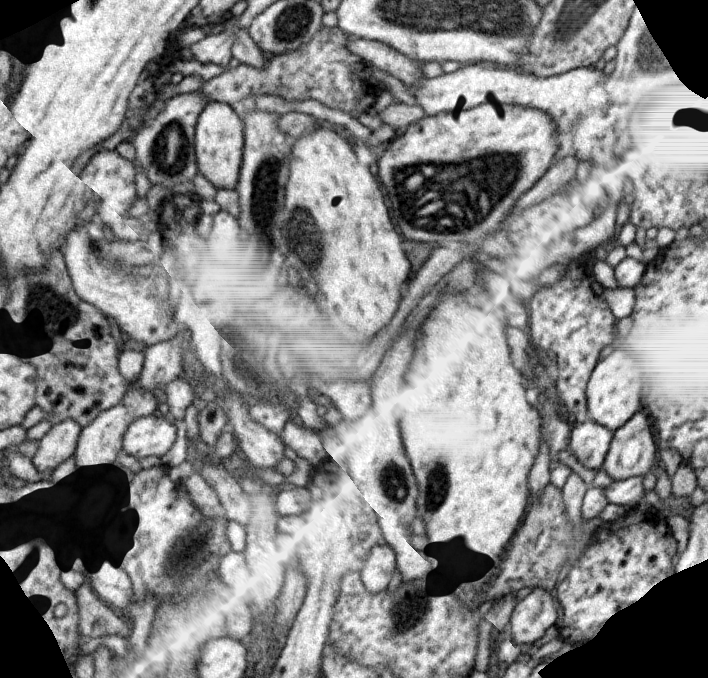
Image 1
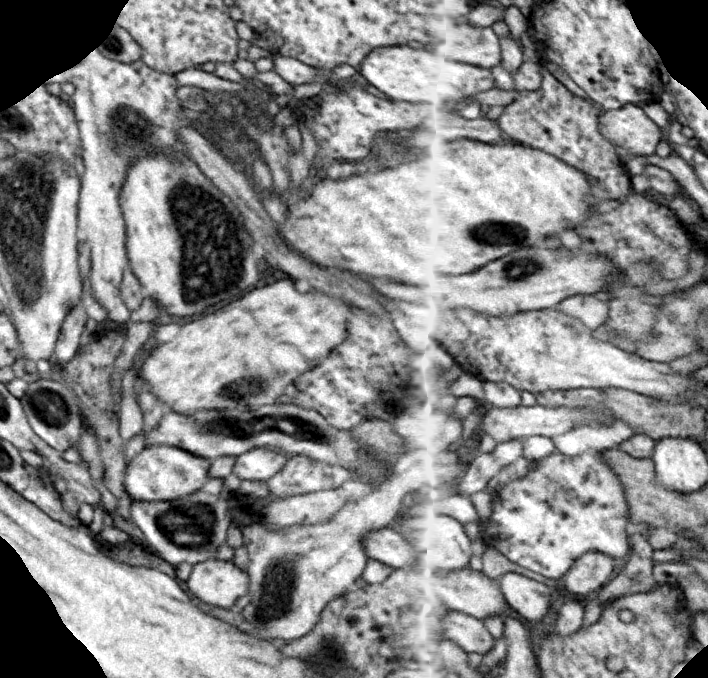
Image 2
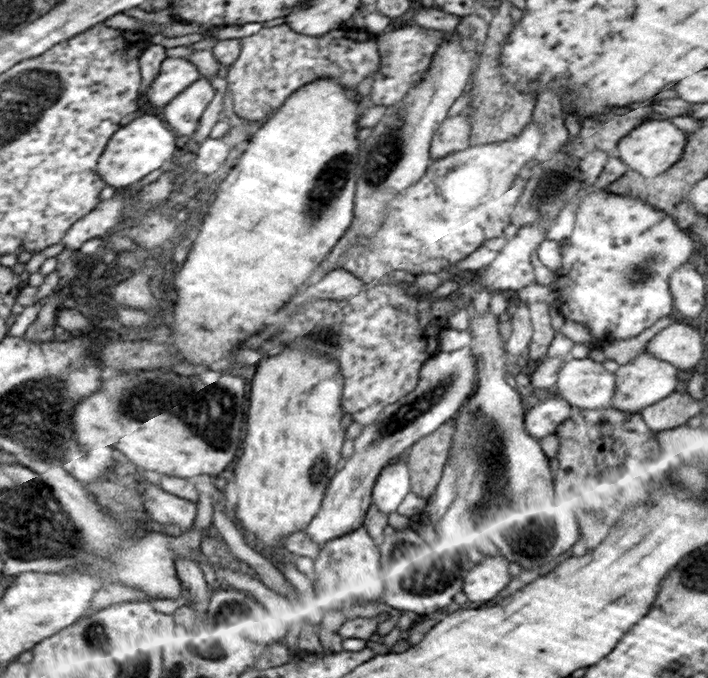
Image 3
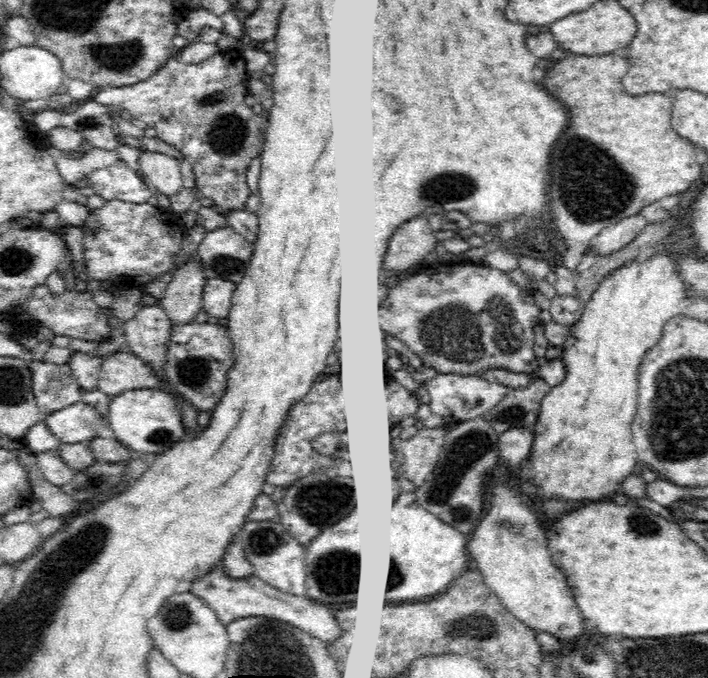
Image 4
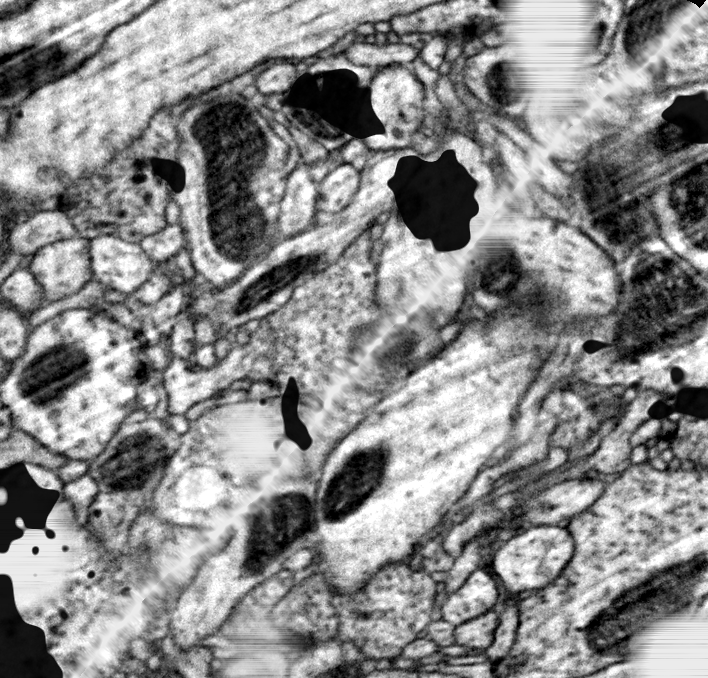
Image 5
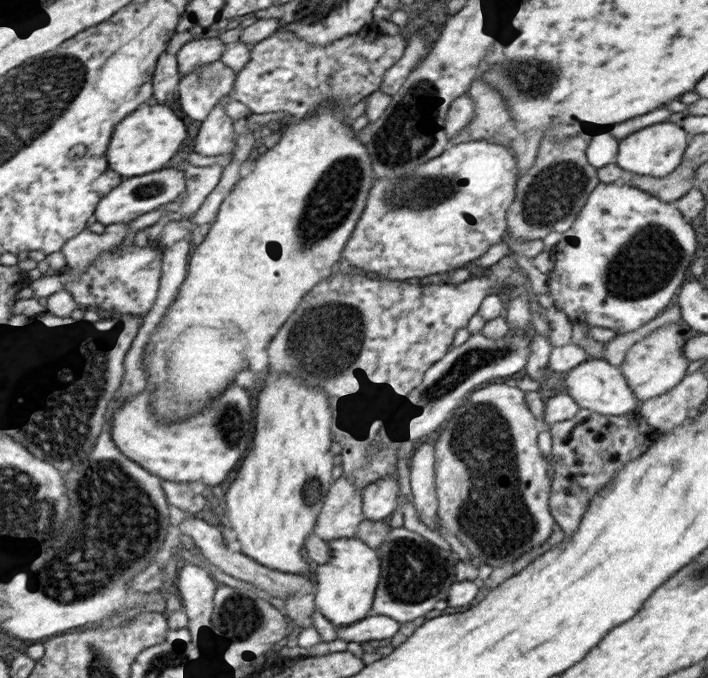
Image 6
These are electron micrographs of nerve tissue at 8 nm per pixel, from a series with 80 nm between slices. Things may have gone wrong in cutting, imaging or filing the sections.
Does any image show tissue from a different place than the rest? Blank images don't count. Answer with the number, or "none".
4

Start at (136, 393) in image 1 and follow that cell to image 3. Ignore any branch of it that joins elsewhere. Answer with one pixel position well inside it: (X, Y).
(646, 380)

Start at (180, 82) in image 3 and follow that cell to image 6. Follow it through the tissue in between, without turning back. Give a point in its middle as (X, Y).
(206, 50)

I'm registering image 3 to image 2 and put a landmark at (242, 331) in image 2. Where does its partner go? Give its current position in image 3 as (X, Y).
(277, 420)

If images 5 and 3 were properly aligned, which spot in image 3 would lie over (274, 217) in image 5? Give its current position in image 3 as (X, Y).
(445, 452)

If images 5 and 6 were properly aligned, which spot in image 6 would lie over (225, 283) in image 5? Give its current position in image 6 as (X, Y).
(486, 382)

